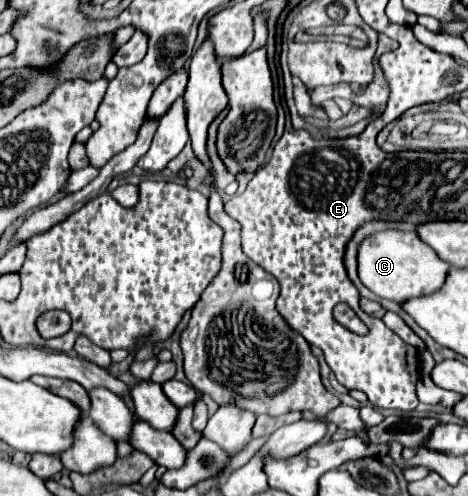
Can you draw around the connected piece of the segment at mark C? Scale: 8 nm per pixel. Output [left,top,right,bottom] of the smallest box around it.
[358,231,448,303]

